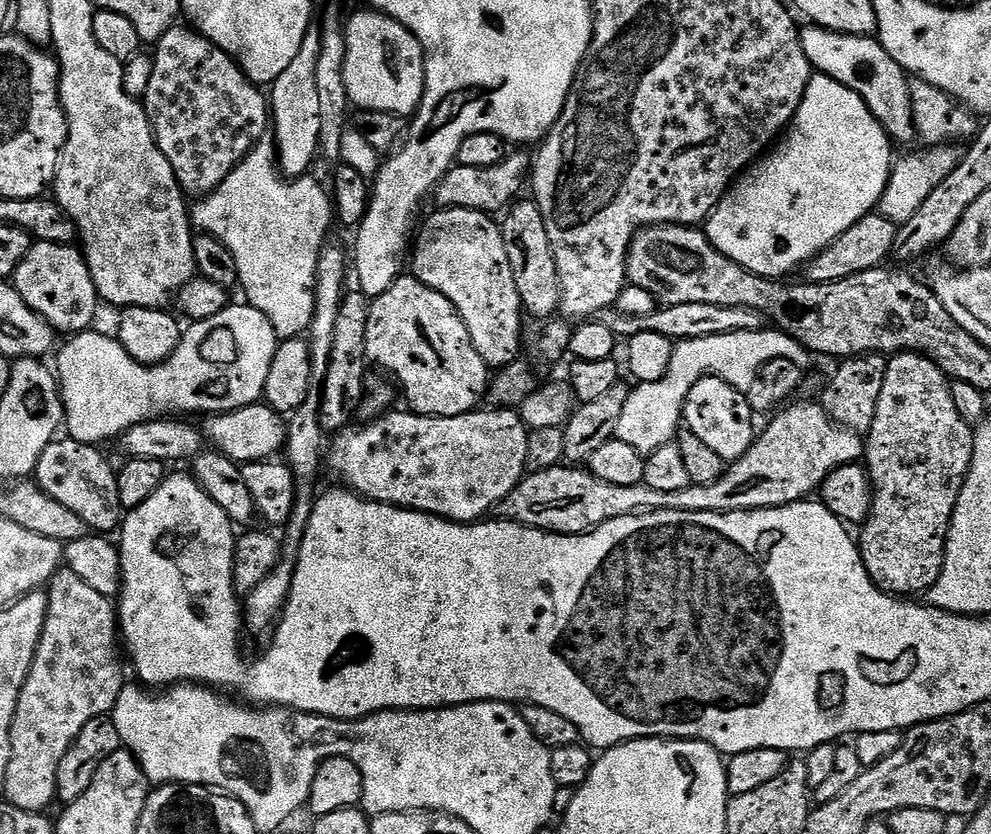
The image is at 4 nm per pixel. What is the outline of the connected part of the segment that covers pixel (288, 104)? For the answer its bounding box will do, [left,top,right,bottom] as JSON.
[270,34,320,178]

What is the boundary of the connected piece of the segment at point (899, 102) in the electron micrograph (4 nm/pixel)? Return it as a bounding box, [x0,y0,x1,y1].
[800,26,917,145]

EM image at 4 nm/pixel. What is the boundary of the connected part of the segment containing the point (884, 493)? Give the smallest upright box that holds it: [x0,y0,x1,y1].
[858,352,974,598]

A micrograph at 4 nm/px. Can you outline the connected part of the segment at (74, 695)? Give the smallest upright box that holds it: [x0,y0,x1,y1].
[2,566,126,813]

